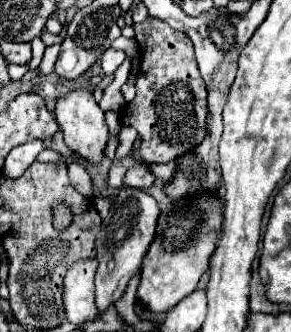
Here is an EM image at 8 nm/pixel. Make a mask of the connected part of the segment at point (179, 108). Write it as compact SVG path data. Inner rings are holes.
M157 17L135 23L141 65L137 73L137 95L121 111L121 121L133 125L141 135L141 157L147 163L169 163L193 151L207 137L207 87L199 75L193 43L183 31L171 29Z

